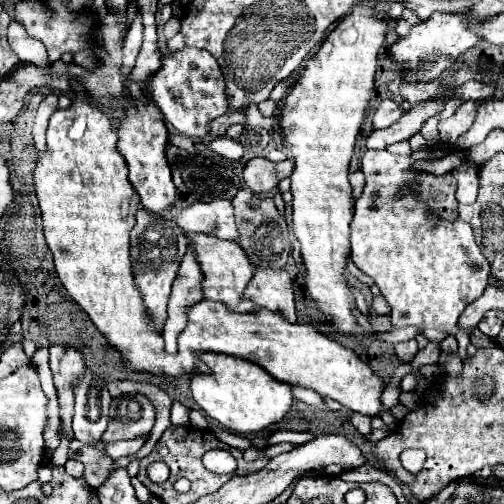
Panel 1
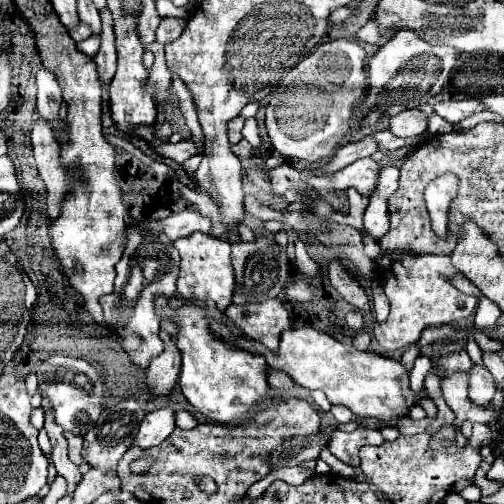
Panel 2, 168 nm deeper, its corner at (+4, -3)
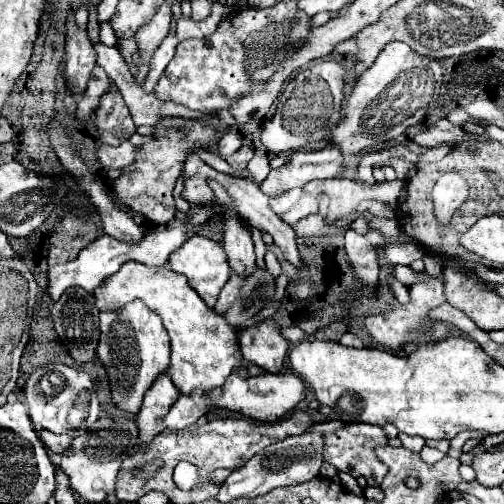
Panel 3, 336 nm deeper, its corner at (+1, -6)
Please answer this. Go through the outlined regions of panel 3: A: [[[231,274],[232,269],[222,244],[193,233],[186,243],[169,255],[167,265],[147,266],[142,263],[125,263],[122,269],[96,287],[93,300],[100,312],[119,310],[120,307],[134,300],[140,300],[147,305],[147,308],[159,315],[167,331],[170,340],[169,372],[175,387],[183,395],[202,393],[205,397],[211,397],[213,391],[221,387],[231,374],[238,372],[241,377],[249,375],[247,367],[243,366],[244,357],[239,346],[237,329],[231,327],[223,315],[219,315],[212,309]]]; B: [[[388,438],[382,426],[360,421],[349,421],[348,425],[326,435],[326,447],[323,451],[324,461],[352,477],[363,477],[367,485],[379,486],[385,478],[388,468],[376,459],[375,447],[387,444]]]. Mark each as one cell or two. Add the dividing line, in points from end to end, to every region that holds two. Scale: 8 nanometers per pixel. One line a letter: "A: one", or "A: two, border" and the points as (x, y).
A: two, border (166, 265), (179, 272), (186, 279), (187, 284), (211, 308)
B: one

